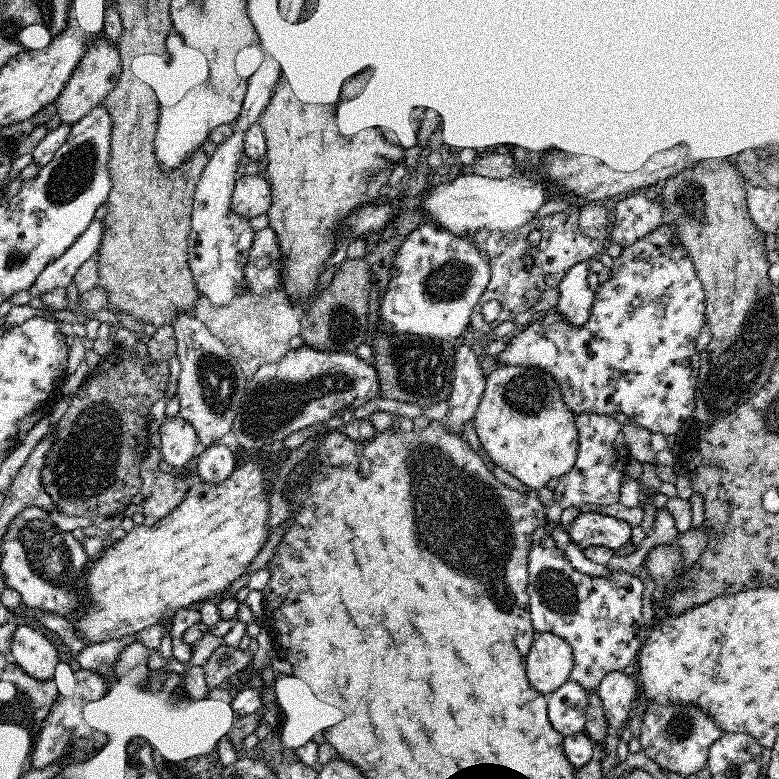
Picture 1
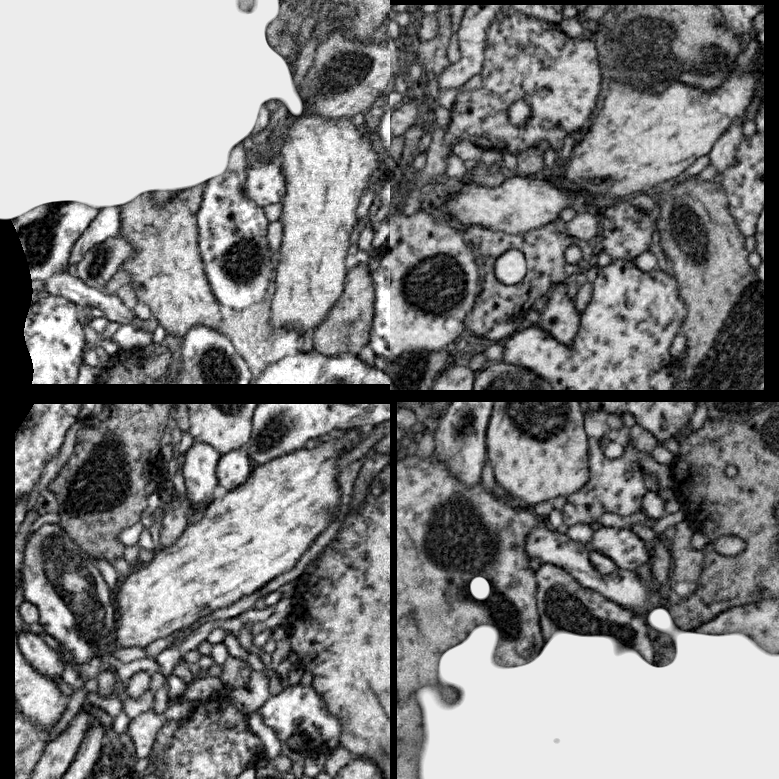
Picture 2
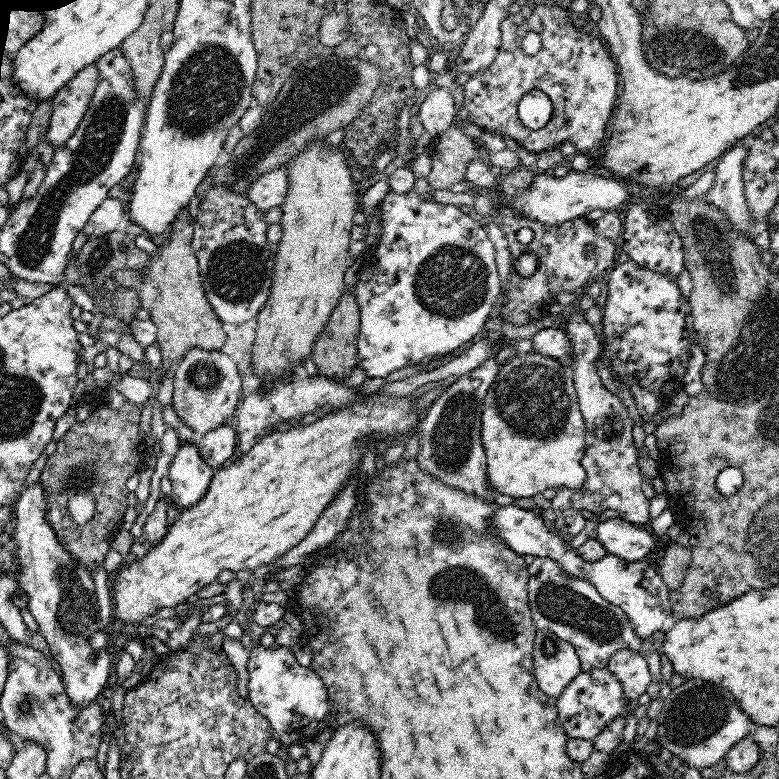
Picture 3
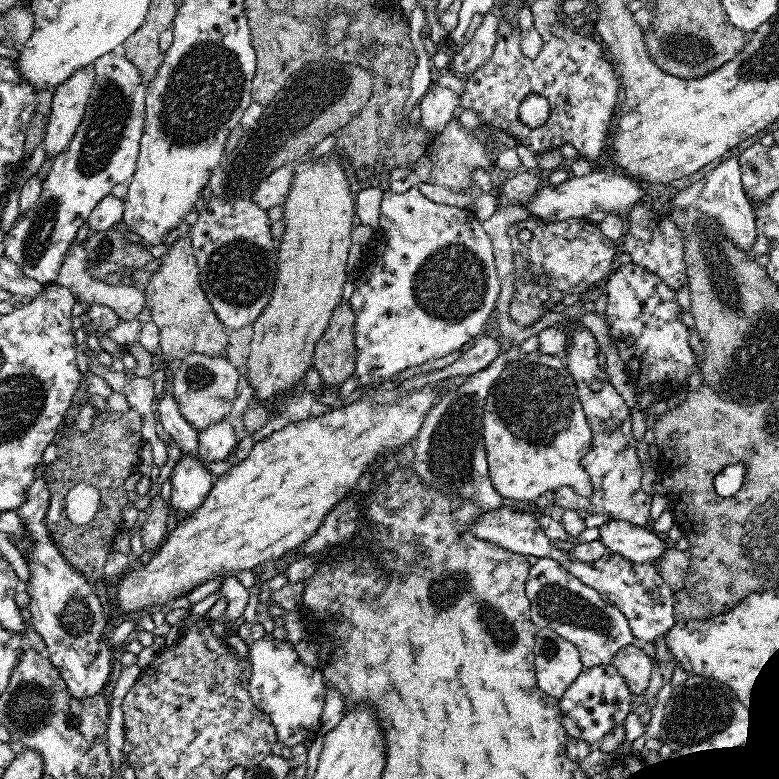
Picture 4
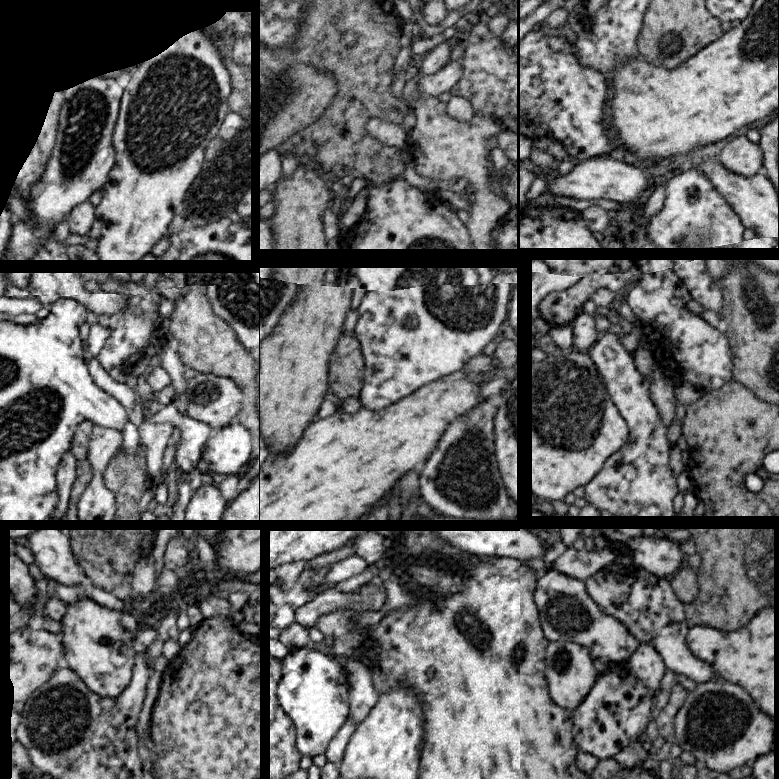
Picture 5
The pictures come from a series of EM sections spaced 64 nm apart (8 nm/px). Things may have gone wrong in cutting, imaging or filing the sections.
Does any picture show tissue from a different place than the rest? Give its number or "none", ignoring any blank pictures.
none

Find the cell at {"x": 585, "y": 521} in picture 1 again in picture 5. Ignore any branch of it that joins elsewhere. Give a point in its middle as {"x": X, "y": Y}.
{"x": 663, "y": 556}

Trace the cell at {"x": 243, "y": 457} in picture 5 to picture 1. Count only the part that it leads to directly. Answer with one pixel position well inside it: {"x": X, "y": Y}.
{"x": 215, "y": 464}

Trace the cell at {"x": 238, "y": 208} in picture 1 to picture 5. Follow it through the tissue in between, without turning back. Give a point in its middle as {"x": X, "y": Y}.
{"x": 267, "y": 171}

